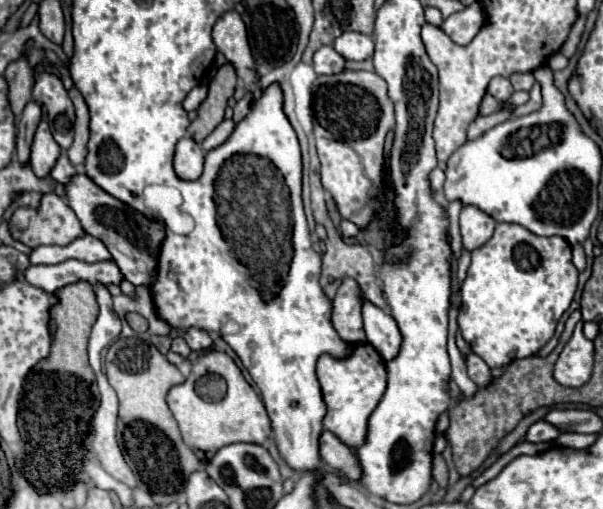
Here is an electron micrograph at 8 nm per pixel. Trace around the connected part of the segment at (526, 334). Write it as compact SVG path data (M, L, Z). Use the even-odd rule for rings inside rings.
M498 224L494 236L482 248L472 252L472 264L460 288L462 304L458 310L458 328L472 352L478 354L490 368L506 366L516 358L536 354L554 336L556 324L564 310L568 310L576 286L578 270L572 264L570 244L564 242L564 238L542 238L524 230L524 226Z

